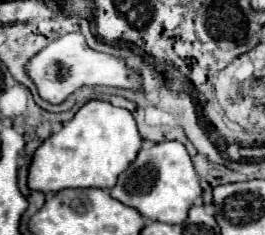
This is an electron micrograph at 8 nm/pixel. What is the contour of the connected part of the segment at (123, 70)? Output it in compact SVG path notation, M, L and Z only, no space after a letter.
M70 33L48 43L48 47L44 47L36 57L28 61L26 69L32 81L36 83L40 97L50 103L62 103L68 95L72 95L80 87L104 85L104 87L120 87L120 89L132 89L132 91L142 89L140 71L130 69L122 57L92 51L86 45L84 35L80 33Z

